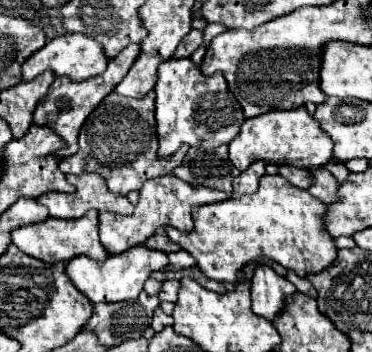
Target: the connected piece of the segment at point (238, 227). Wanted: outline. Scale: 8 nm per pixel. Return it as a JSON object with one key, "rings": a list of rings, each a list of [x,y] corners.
{"rings":[[[264,176],[256,194],[194,208],[192,232],[180,232],[176,228],[166,228],[164,232],[172,242],[196,258],[198,268],[208,278],[236,284],[238,272],[260,256],[294,270],[298,276],[310,272],[316,274],[330,266],[338,248],[322,222],[324,214],[326,204],[314,198],[308,190],[294,188],[282,176]]]}

